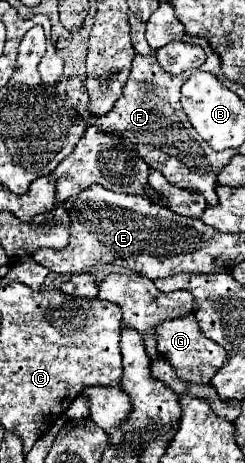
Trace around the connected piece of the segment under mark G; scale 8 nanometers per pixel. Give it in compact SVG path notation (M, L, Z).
M193 313L183 315L181 319L167 319L165 323L157 325L155 331L155 341L157 341L157 351L163 359L167 359L177 377L183 379L185 383L203 383L207 385L211 377L221 369L221 365L227 361L227 351L219 347L219 343L207 339L199 329L198 322Z

